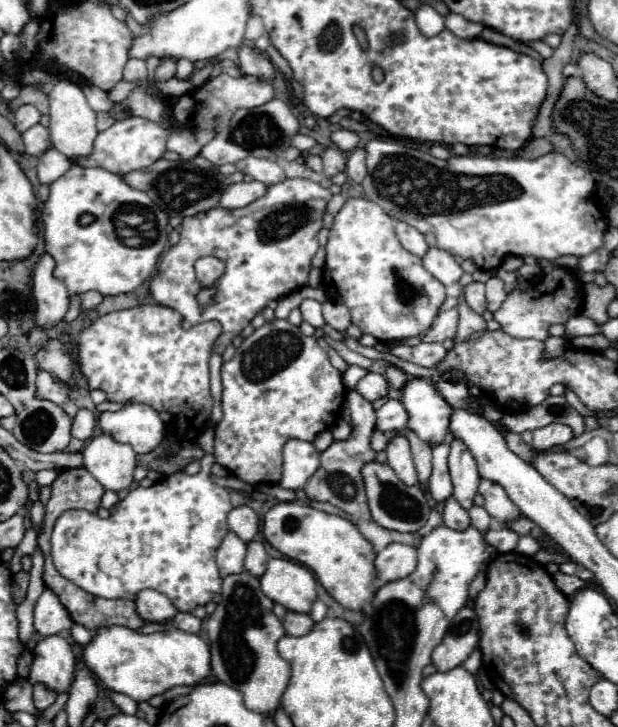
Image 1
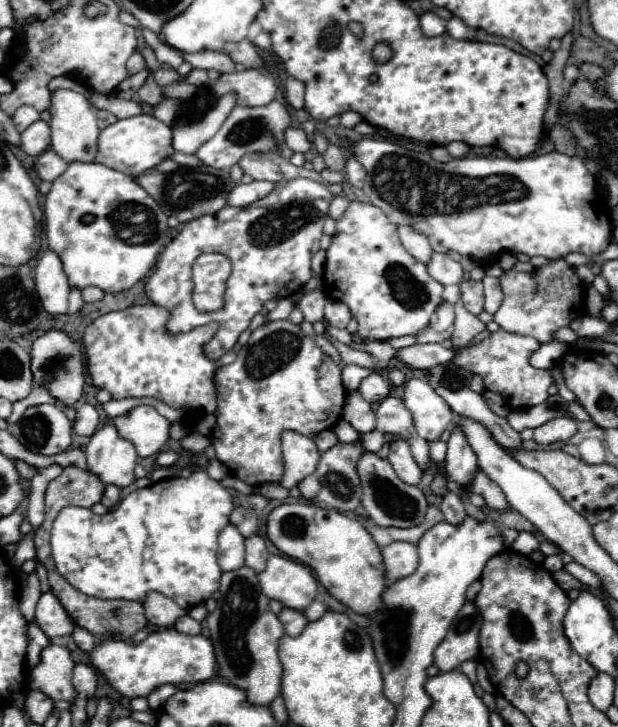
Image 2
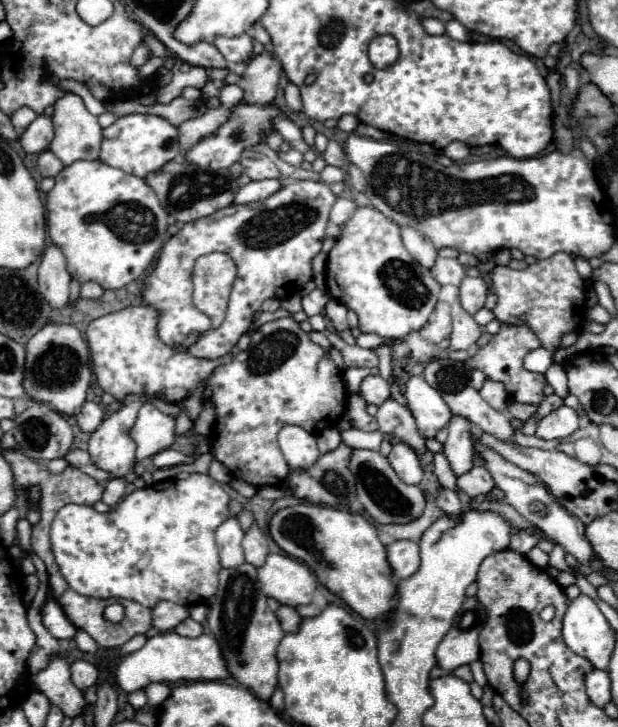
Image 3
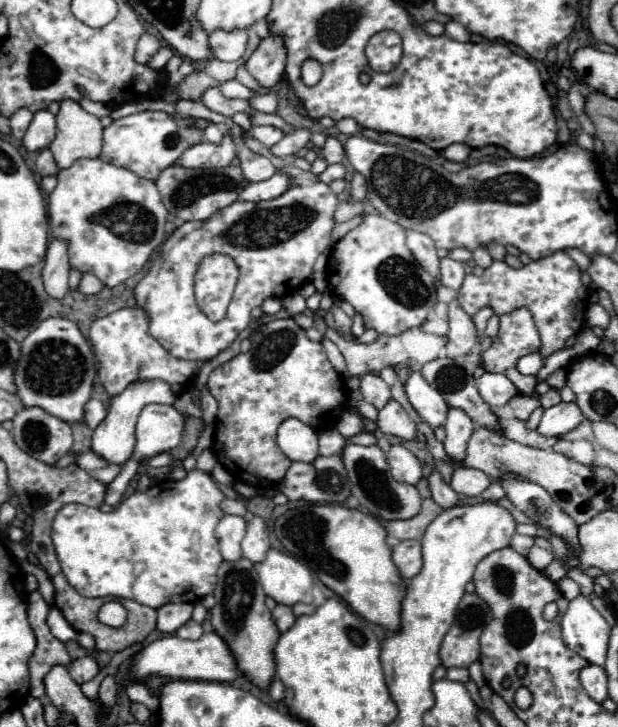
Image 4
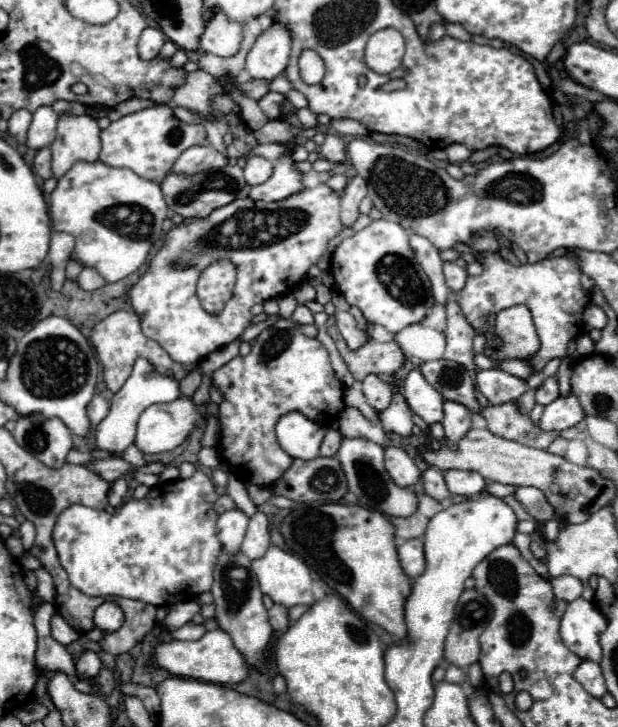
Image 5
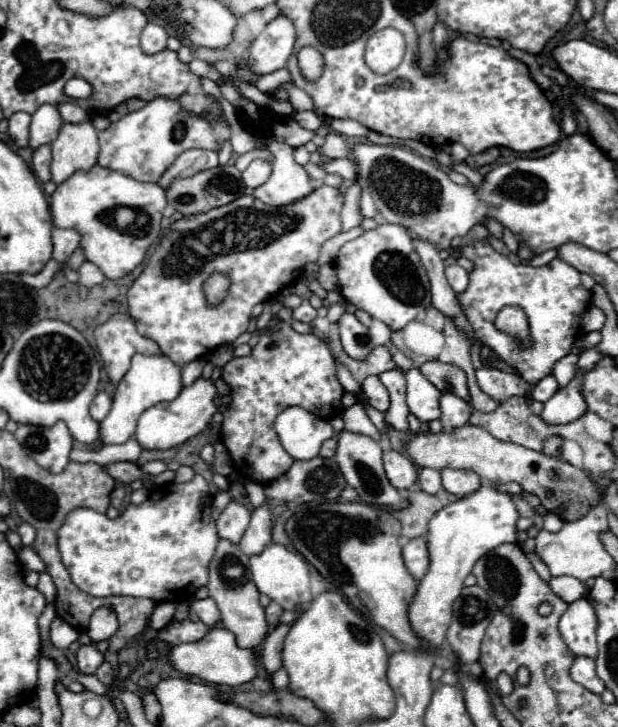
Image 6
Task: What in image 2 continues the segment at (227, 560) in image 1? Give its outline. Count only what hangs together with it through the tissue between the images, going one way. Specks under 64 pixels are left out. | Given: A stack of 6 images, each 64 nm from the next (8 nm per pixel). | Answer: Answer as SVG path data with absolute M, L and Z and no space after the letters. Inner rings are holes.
M228 524L218 534L218 564L222 572L236 570L244 566L244 536L234 524Z

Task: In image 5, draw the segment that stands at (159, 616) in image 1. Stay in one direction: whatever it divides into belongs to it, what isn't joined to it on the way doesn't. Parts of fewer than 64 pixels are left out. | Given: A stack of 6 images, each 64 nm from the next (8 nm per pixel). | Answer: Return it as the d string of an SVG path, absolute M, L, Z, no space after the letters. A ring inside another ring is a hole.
M196 600L172 604L170 612L168 612L168 616L166 616L166 620L164 620L162 626L166 630L176 630L176 628L184 626L186 622L190 622L194 614L202 614L204 620L210 620L216 614L216 606L214 604L198 604Z

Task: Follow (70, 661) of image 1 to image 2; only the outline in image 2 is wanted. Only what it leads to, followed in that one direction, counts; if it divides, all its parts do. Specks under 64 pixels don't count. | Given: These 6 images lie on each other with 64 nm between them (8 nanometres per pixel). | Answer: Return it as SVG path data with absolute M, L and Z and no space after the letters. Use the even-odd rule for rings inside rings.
M50 644L42 650L42 662L28 672L28 686L44 692L54 702L72 704L76 690L72 686L72 656L68 648Z

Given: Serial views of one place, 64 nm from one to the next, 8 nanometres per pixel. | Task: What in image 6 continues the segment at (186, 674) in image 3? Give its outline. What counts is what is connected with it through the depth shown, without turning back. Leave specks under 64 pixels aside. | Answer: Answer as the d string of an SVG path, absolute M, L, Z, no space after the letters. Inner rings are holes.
M222 626L212 628L202 640L190 644L178 644L170 652L170 662L176 670L196 676L204 682L218 684L218 686L240 686L256 678L258 674L258 652L254 648L240 648L236 644L236 636Z

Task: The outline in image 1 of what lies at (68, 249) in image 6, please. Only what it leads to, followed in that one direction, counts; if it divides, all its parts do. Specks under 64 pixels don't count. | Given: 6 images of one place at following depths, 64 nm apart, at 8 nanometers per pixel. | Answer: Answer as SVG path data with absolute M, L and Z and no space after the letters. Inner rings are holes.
M44 254L34 270L34 298L38 326L56 326L68 310L68 288L62 280L54 278L56 262L50 254Z

